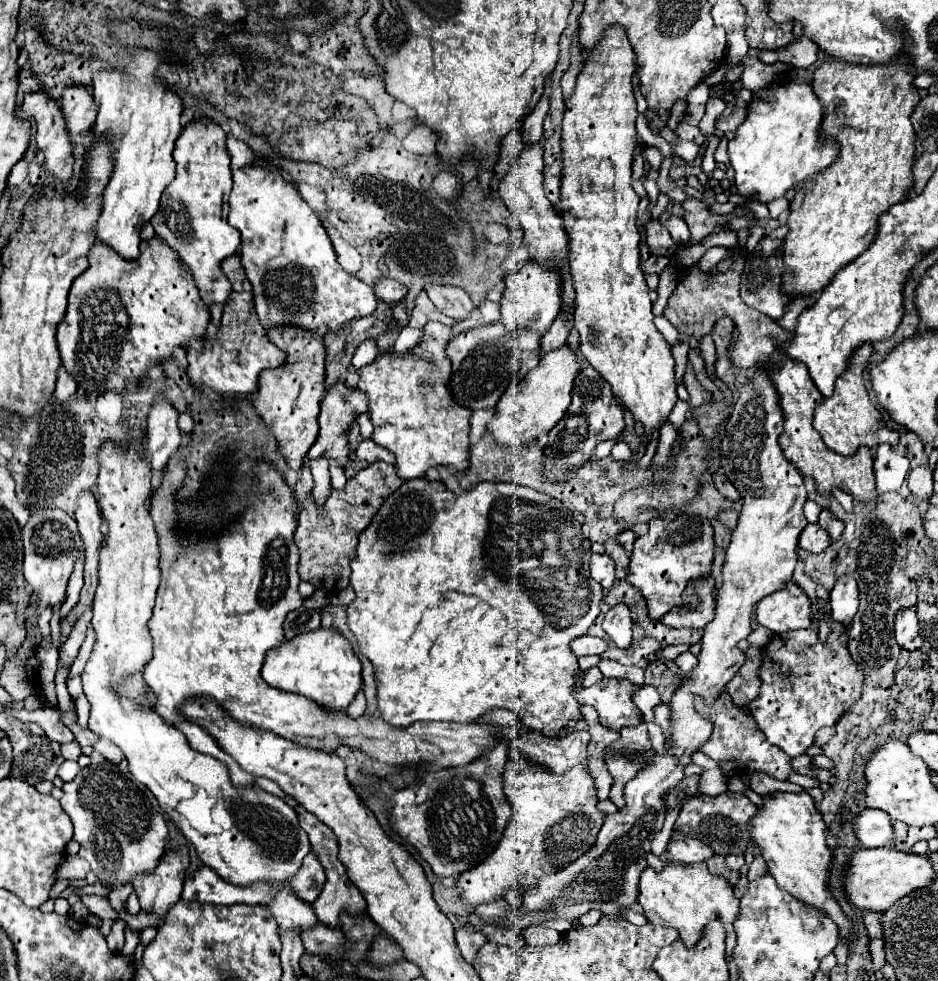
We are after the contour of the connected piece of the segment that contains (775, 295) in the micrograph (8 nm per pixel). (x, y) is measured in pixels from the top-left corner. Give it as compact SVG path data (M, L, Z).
M780 225L778 229L774 229L770 235L766 235L756 245L754 253L746 261L746 267L744 267L744 273L742 273L742 283L740 283L740 297L742 297L742 301L748 307L768 315L774 321L778 321L784 315L784 307L788 305L788 299L790 299L788 295L780 293L780 273L784 269L784 263L780 259L780 255L782 255L780 253L780 245L782 245L782 239L786 237L786 233L788 233L788 227Z

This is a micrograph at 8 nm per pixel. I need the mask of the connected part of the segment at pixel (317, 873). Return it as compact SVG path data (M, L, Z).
M308 853L304 857L304 863L300 867L300 871L296 873L296 877L292 877L290 885L292 889L296 889L296 895L302 897L304 901L308 903L314 903L316 897L320 895L322 891L322 885L326 881L326 873L324 873L324 867L322 863L318 861L316 853Z

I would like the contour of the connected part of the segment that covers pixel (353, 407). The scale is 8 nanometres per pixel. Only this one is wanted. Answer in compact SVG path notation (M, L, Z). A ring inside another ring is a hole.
M338 383L336 387L332 387L324 395L324 399L320 403L320 415L318 415L320 431L318 431L316 443L308 451L308 459L310 461L312 459L320 459L320 457L334 459L340 467L346 467L346 463L348 463L350 457L348 457L348 441L344 437L344 431L346 431L346 427L350 425L352 419L356 419L360 413L366 413L366 411L368 411L368 399L366 399L366 395L362 391L352 389L346 383Z

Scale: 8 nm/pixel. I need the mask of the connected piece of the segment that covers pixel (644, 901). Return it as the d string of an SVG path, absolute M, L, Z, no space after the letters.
M666 863L664 871L656 873L652 867L646 867L640 877L640 895L638 903L644 907L646 917L650 923L674 927L684 945L692 949L700 935L710 921L734 923L736 913L740 911L740 899L734 897L734 887L724 881L724 877L716 877L708 871L706 863L692 863L692 865L678 865Z

